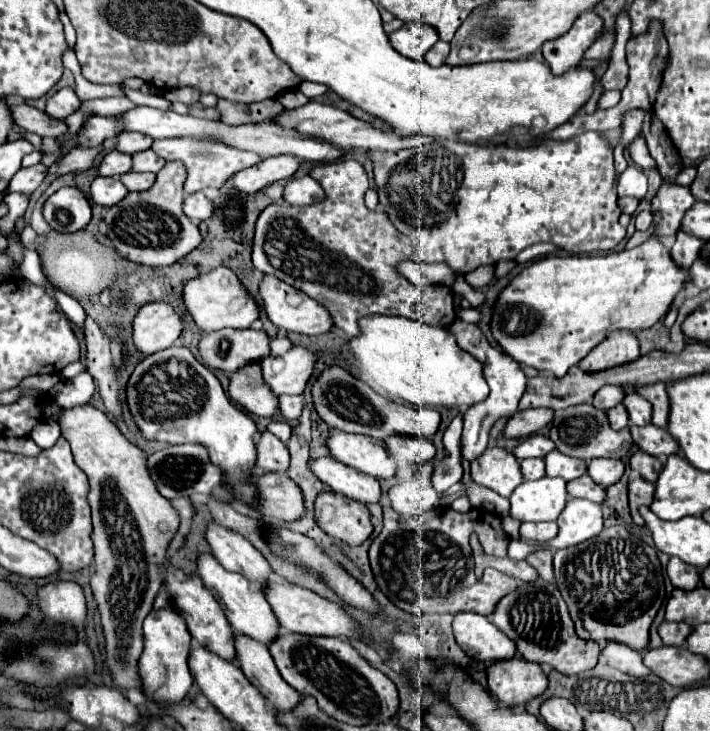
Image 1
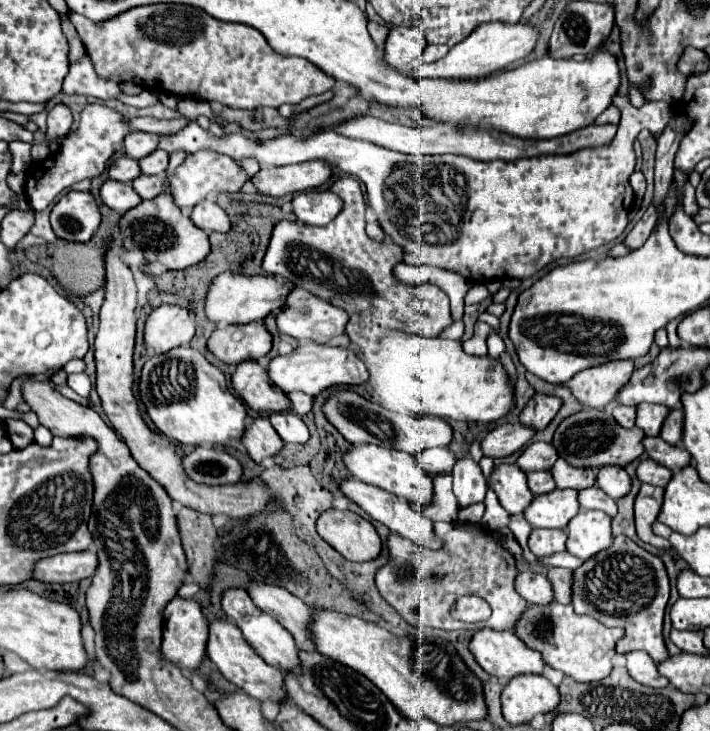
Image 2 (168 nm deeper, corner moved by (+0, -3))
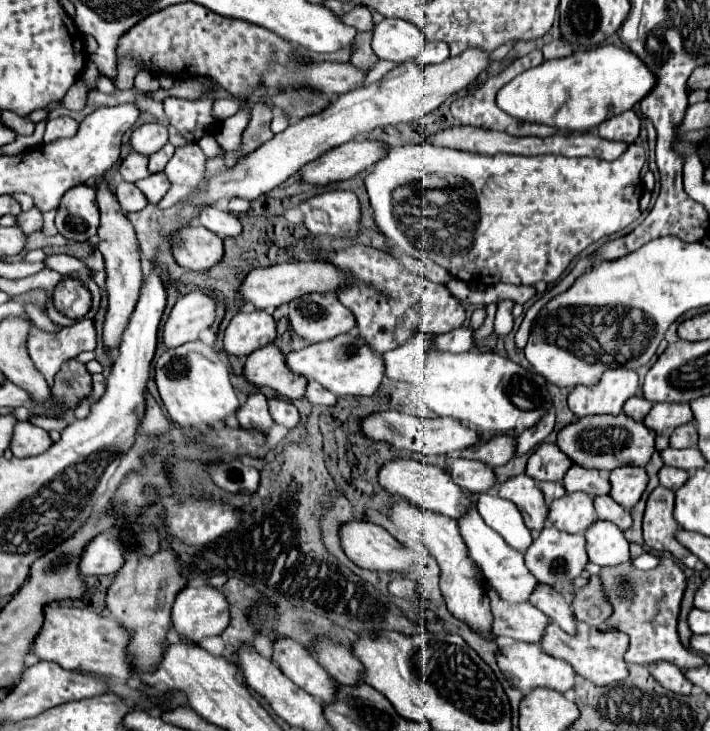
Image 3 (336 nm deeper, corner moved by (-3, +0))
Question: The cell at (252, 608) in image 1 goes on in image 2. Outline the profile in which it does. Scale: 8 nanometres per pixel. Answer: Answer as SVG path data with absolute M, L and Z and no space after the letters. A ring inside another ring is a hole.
M228 589L228 591L224 591L222 609L230 617L230 621L234 621L240 627L244 639L252 645L252 649L256 649L256 653L260 653L260 657L268 665L278 667L282 671L294 671L294 673L298 671L298 665L300 665L298 647L296 647L296 641L294 641L292 633L288 633L288 629L284 629L274 617L270 617L268 613L258 609L244 589Z

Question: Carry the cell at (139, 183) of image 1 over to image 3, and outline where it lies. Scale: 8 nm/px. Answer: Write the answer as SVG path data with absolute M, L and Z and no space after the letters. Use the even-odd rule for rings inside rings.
M159 172L159 174L151 174L151 176L143 178L143 180L139 180L135 186L147 196L147 200L151 204L157 204L167 194L171 184L169 184L167 176L163 172Z

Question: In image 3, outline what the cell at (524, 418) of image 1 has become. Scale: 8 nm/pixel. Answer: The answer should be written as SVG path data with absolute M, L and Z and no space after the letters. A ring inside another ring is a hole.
M495 436L493 440L463 450L459 456L479 460L489 466L503 466L513 458L513 454L515 454L515 440L511 436Z

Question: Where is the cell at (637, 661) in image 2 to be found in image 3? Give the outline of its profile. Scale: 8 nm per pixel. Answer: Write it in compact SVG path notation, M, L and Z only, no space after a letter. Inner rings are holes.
M657 662L651 668L651 674L663 688L667 688L675 694L691 694L693 692L693 684L685 678L685 672L681 668L677 668L675 664Z

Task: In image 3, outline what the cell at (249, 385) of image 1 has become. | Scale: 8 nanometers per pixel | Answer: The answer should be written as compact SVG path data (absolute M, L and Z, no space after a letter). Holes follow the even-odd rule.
M267 344L249 354L243 374L257 388L267 386L289 400L303 398L309 382L309 378L287 370L285 354L275 344Z

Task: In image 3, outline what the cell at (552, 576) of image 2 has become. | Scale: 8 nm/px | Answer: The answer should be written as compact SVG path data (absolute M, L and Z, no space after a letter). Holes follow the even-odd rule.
M591 576L589 584L575 592L573 612L575 612L577 620L581 620L589 626L595 626L595 628L601 626L611 616L613 608L605 600L605 592L603 592L599 576Z

